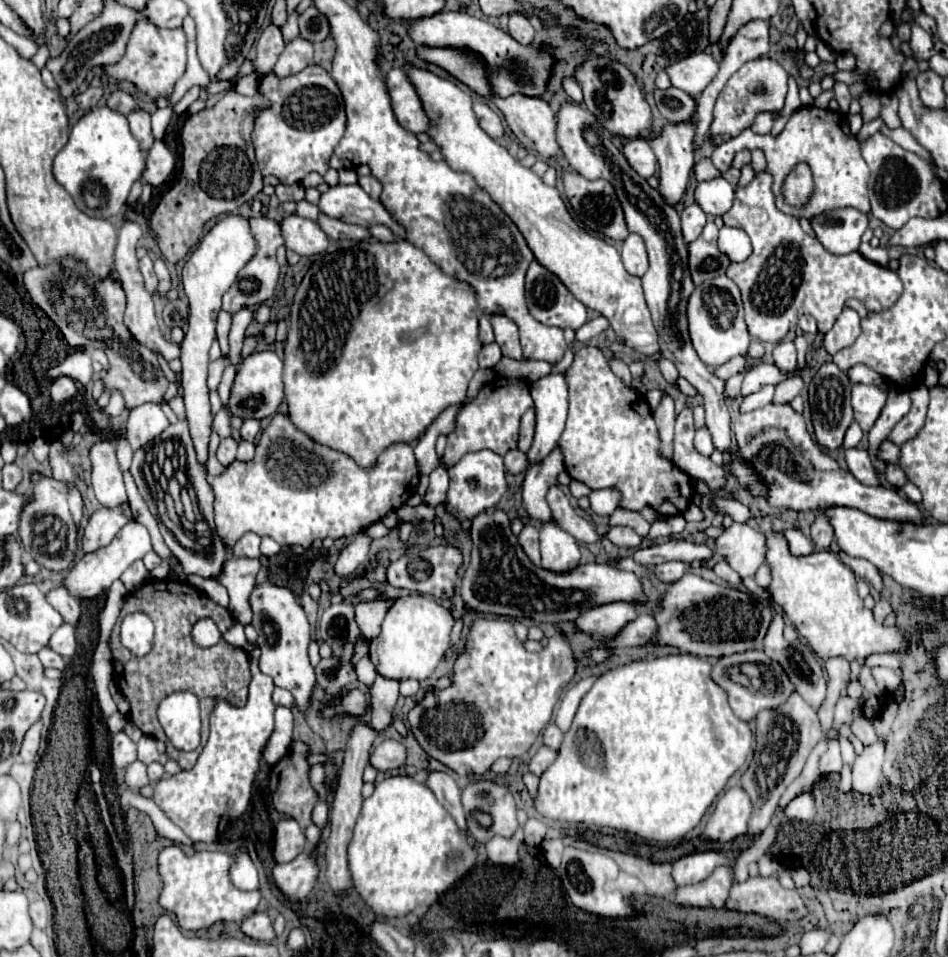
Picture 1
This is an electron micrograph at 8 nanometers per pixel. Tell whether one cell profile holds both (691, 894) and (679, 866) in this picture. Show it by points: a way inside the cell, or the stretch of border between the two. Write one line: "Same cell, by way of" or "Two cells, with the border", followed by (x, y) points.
Two cells, with the border (677, 886), (701, 883), (702, 881), (704, 881), (704, 879), (707, 879), (710, 875), (712, 875), (712, 873), (718, 867), (734, 867)

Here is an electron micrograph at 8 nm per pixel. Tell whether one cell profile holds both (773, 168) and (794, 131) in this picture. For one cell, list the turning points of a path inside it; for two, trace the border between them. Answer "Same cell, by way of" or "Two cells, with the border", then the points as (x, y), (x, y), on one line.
Same cell, by way of (782, 163)

